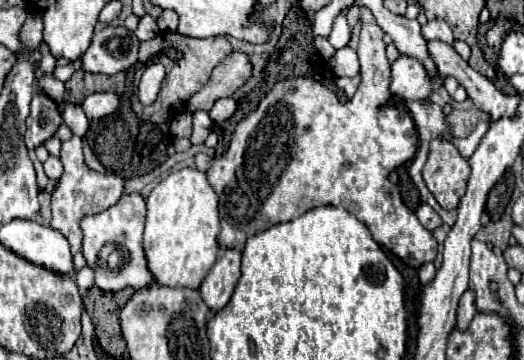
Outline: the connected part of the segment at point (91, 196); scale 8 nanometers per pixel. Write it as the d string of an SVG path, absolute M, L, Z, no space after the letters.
M73 135L69 141L63 143L61 147L61 161L65 167L65 173L59 179L59 187L53 191L53 219L51 219L51 227L61 231L65 235L65 239L71 245L71 253L79 253L81 251L81 229L79 229L79 221L85 215L95 215L101 213L109 207L113 207L119 197L123 195L123 179L119 175L101 175L93 169L89 169L83 161L83 149L81 149L81 137Z

